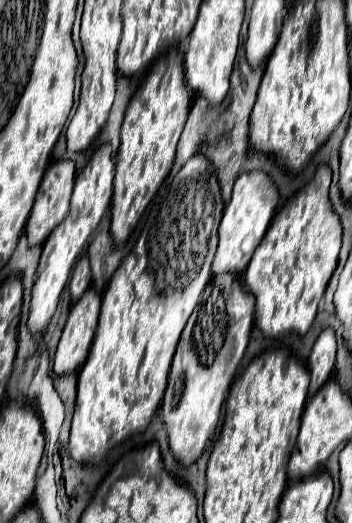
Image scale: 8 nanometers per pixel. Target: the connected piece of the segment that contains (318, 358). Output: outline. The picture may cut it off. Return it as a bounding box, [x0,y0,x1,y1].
[309,328,335,396]

